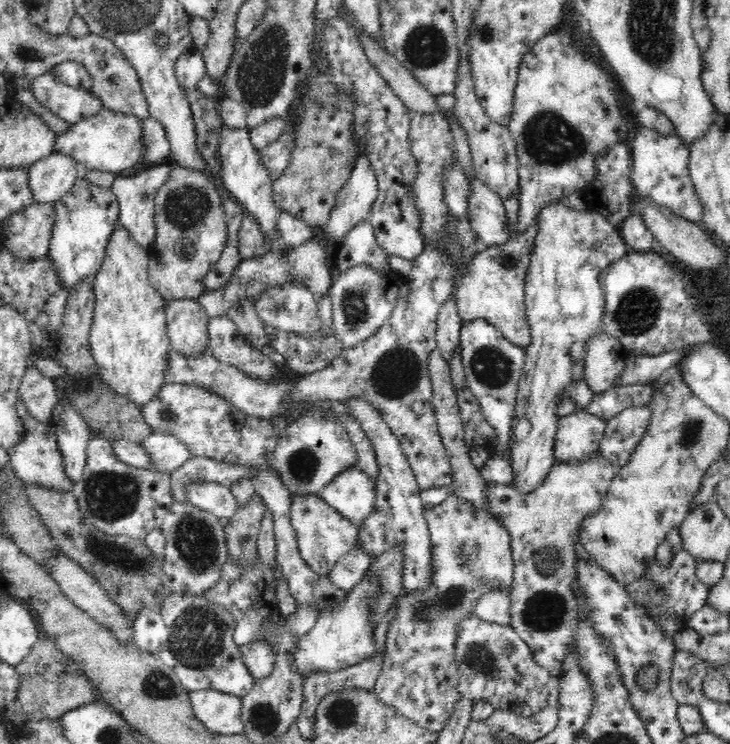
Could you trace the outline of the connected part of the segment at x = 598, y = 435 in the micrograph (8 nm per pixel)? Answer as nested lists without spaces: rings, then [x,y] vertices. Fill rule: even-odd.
[[[586,410],[560,417],[555,435],[555,462],[586,462],[599,452],[607,422]]]

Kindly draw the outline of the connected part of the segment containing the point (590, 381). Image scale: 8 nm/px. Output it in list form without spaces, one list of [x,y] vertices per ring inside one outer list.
[[[597,332],[587,344],[583,382],[594,395],[619,388],[627,360],[619,340],[608,333]]]

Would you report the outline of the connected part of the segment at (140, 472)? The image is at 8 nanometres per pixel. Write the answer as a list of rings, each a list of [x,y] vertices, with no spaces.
[[[99,435],[90,439],[82,478],[74,485],[72,493],[78,499],[83,518],[94,528],[108,536],[145,540],[149,532],[162,526],[174,504],[170,473],[150,472],[147,468],[136,468],[122,462],[114,456],[111,442]]]

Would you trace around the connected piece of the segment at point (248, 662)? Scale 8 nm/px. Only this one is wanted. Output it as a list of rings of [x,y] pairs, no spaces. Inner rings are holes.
[[[256,641],[240,646],[242,660],[255,680],[270,676],[275,667],[274,647],[266,641]]]

